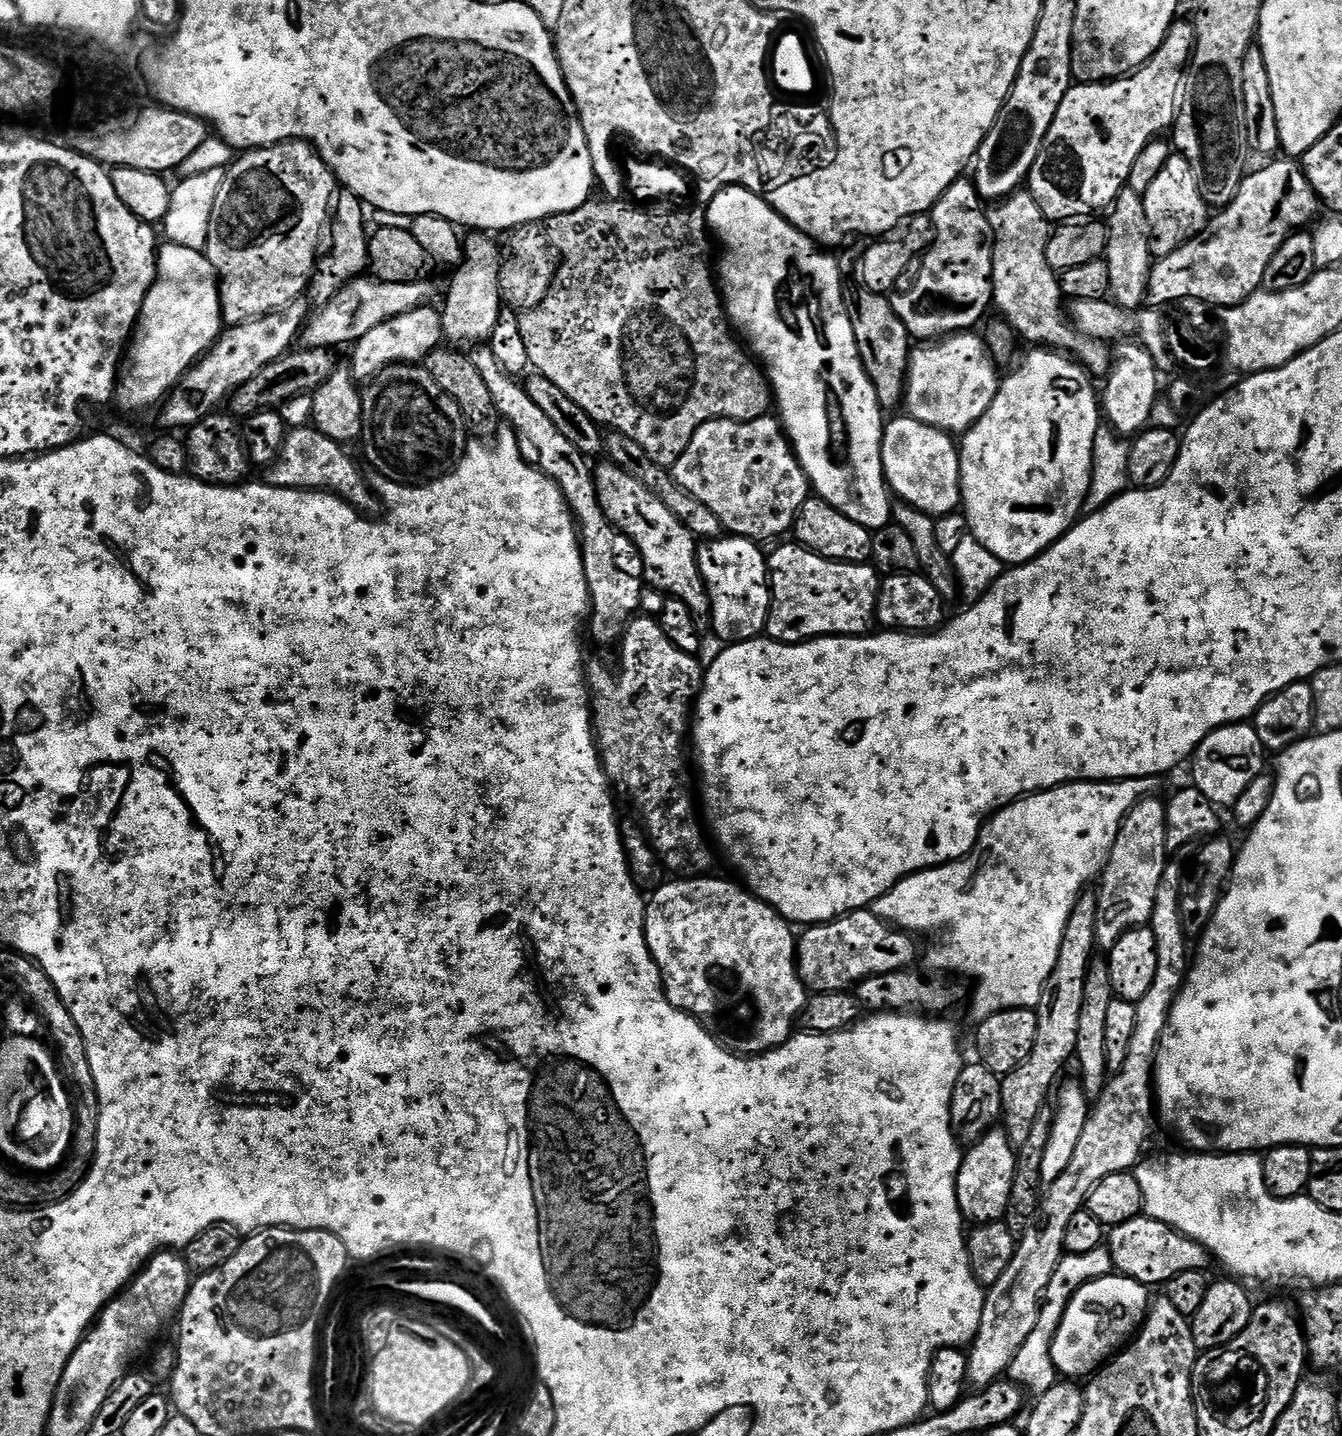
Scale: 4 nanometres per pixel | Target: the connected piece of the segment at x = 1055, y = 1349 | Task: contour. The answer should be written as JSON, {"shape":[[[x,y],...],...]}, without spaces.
{"shape":[[[1119,1274],[1091,1280],[1079,1288],[1052,1343],[1052,1361],[1057,1373],[1064,1378],[1088,1378],[1107,1364],[1139,1333],[1150,1307],[1148,1292],[1149,1285]]]}

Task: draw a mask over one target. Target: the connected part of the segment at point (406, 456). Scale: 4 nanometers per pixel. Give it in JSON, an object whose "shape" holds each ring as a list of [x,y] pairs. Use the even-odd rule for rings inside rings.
{"shape":[[[419,363],[390,364],[367,381],[362,392],[362,422],[364,456],[376,467],[375,471],[388,480],[427,482],[443,476],[455,468],[470,443],[470,432],[457,397],[446,394]]]}

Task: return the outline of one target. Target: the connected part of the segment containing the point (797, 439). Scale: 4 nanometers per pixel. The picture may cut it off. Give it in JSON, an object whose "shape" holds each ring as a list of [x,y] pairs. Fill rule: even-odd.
{"shape":[[[735,186],[724,188],[714,199],[707,201],[706,219],[711,235],[715,243],[724,247],[724,253],[718,256],[718,287],[724,301],[724,310],[728,313],[729,321],[737,333],[742,337],[743,343],[750,349],[751,355],[762,365],[768,383],[772,390],[775,407],[780,407],[778,419],[784,425],[784,431],[788,434],[788,440],[792,444],[792,451],[796,453],[802,470],[808,476],[811,491],[821,500],[825,500],[830,506],[834,506],[846,518],[854,518],[858,526],[866,526],[873,530],[893,523],[892,510],[894,507],[894,496],[890,491],[885,477],[882,475],[881,457],[879,451],[860,452],[860,435],[863,432],[875,432],[880,434],[886,425],[885,413],[878,402],[878,394],[874,394],[874,386],[866,374],[866,370],[860,361],[858,346],[854,338],[854,326],[850,322],[850,314],[846,303],[846,291],[840,285],[840,264],[832,256],[827,256],[827,251],[818,250],[815,240],[806,234],[802,234],[782,214],[778,214],[759,191],[750,188],[737,188]]]}

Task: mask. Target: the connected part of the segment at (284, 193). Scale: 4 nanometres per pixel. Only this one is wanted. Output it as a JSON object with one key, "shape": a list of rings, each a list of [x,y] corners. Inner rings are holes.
{"shape":[[[285,140],[283,144],[272,144],[268,148],[253,148],[245,151],[244,156],[233,159],[230,167],[225,171],[222,190],[218,190],[218,198],[214,201],[214,214],[210,214],[210,234],[206,255],[216,271],[216,279],[220,286],[220,314],[225,325],[241,324],[247,320],[254,320],[257,316],[265,316],[271,312],[278,312],[290,302],[305,295],[310,281],[318,267],[320,252],[320,239],[326,236],[326,225],[330,220],[330,213],[334,208],[334,197],[338,192],[338,181],[334,173],[326,166],[323,158],[317,154],[316,149],[303,140]]]}

